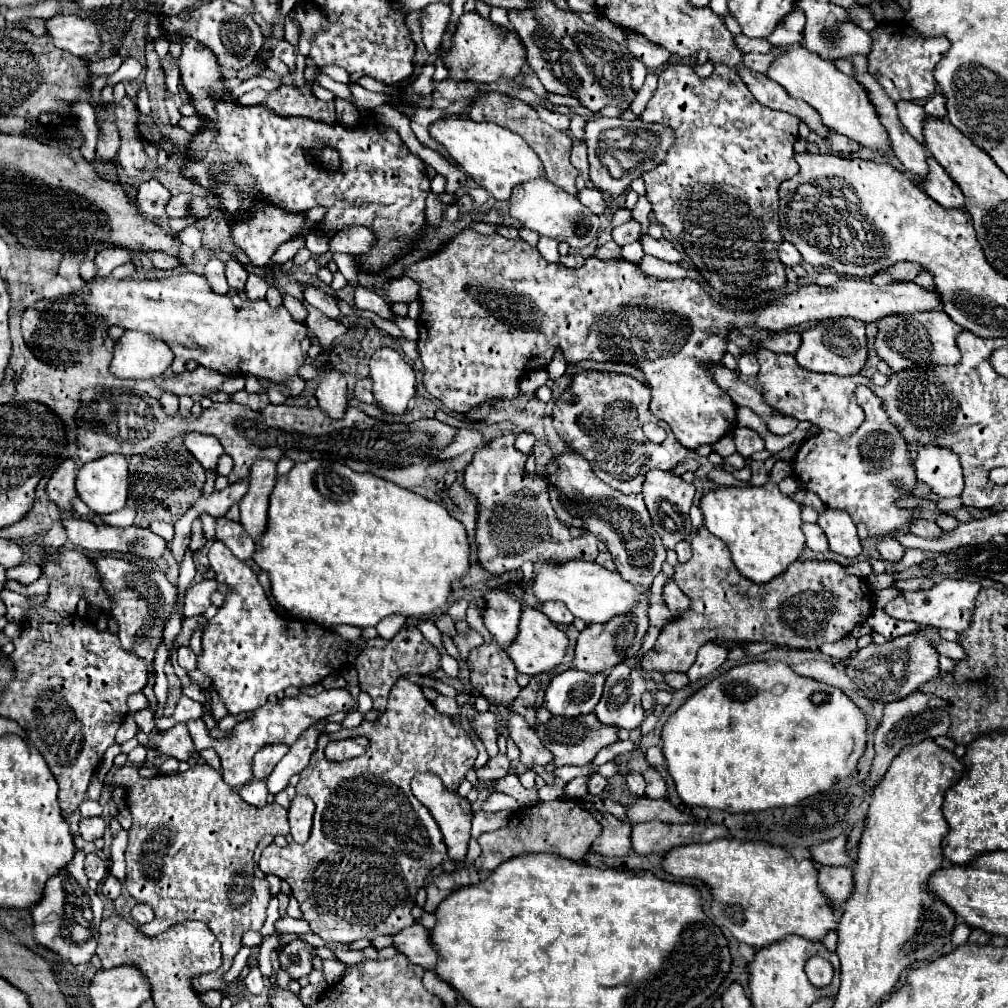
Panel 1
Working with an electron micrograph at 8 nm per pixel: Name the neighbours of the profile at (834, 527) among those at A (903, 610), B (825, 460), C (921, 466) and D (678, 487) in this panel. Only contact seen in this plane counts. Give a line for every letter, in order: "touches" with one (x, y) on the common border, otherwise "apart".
A: apart
B: touches (843, 510)
C: apart
D: apart

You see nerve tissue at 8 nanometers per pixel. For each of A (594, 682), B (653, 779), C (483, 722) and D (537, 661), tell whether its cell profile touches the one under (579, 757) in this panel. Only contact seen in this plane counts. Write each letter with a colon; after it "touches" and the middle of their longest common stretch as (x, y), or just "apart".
A: touches (572, 716)
B: apart
C: apart
D: apart

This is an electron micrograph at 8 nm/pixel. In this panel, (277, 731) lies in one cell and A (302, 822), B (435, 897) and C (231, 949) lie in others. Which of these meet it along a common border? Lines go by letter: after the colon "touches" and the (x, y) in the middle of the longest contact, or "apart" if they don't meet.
A: apart
B: apart
C: touches (226, 782)

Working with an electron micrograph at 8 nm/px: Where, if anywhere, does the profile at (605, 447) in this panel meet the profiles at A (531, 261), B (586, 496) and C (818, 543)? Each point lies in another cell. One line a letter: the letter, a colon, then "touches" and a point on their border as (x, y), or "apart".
A: touches (649, 400)
B: touches (598, 476)
C: apart

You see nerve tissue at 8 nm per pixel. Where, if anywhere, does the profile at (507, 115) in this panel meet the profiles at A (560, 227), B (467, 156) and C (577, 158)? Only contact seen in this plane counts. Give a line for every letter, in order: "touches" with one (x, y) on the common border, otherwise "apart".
A: touches (560, 187)
B: touches (516, 134)
C: touches (570, 159)

